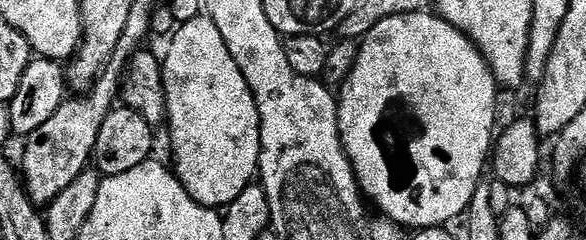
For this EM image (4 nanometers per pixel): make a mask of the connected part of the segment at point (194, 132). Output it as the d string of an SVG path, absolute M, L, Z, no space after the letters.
M190 20L185 22L174 30L175 37L171 40L171 45L167 48L167 57L164 55L161 60L163 70L163 94L167 103L167 112L165 115L166 127L171 127L171 150L175 154L174 175L183 186L183 191L195 201L196 204L204 208L222 209L224 206L231 205L235 199L245 189L253 184L257 176L259 166L259 106L256 103L251 89L247 87L247 82L237 62L233 58L233 54L229 54L229 50L225 46L225 38L217 35L214 27L199 28L201 26L199 20Z

